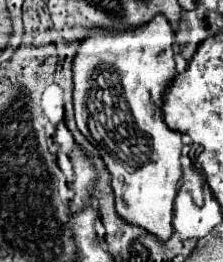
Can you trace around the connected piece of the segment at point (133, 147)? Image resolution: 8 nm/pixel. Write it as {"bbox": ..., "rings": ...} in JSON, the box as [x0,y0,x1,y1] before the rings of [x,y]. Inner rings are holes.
{"bbox":[73,16,181,242],"rings":[[[159,16],[157,20],[141,26],[141,30],[113,32],[113,30],[91,30],[89,38],[79,44],[79,54],[73,58],[73,80],[75,80],[75,120],[81,134],[99,150],[105,168],[111,174],[111,186],[115,190],[117,214],[133,226],[143,228],[157,240],[167,242],[173,234],[173,206],[179,192],[181,180],[181,134],[169,130],[163,120],[163,98],[171,86],[175,72],[173,58],[173,30],[169,22]]]}

